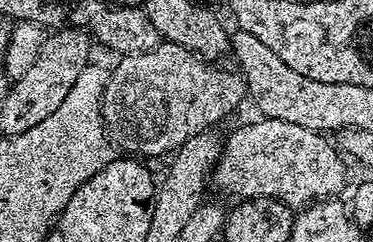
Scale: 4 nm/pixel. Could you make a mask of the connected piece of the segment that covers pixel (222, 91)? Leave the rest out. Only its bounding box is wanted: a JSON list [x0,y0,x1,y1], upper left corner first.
[101,42,245,157]

